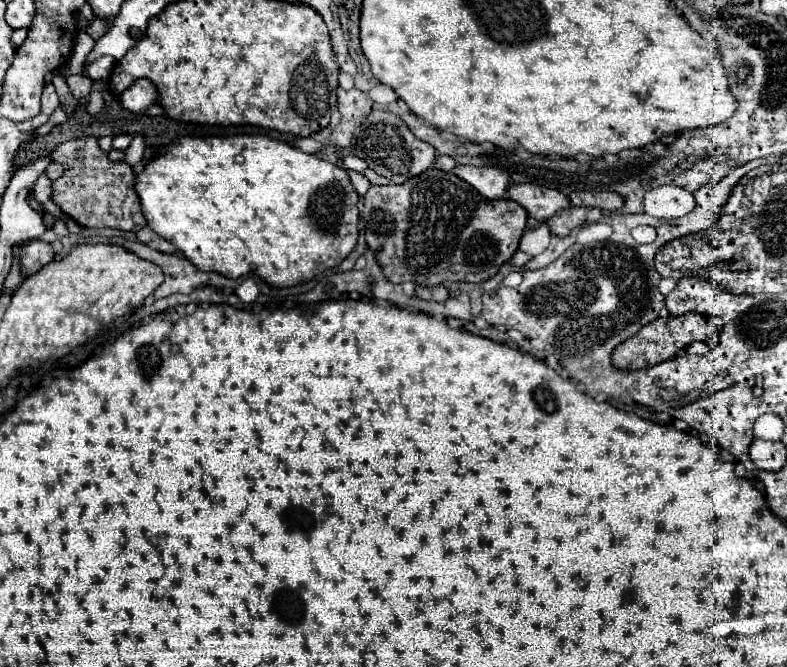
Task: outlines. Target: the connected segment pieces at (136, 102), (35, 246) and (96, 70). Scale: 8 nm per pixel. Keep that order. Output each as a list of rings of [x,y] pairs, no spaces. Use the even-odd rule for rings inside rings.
[[[140,78],[138,82],[134,82],[130,88],[126,88],[122,94],[120,94],[120,100],[122,100],[122,106],[134,114],[140,114],[144,112],[146,108],[150,108],[152,104],[156,104],[156,86],[150,82],[150,80],[144,80]]]
[[[30,240],[30,242],[22,244],[22,248],[18,250],[18,258],[20,258],[22,276],[32,276],[42,266],[46,266],[54,260],[54,248],[46,242]]]
[[[100,56],[100,58],[92,60],[92,62],[88,62],[82,74],[84,74],[86,78],[90,78],[90,80],[108,80],[110,74],[112,74],[114,62],[116,62],[116,60],[114,60],[112,56]]]

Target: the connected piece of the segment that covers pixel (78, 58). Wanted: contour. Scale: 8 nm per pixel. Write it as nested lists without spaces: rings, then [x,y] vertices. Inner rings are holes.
[[[80,30],[80,34],[78,34],[76,40],[74,40],[72,58],[70,58],[70,62],[68,62],[68,74],[80,74],[80,72],[82,72],[84,60],[86,60],[86,56],[92,52],[92,48],[94,48],[94,42],[88,38],[86,32]]]

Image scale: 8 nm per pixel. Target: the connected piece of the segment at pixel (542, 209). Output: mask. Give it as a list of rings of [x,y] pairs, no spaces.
[[[510,184],[506,196],[518,202],[528,212],[528,216],[538,222],[546,222],[558,210],[570,208],[570,200],[562,192],[536,184]]]

